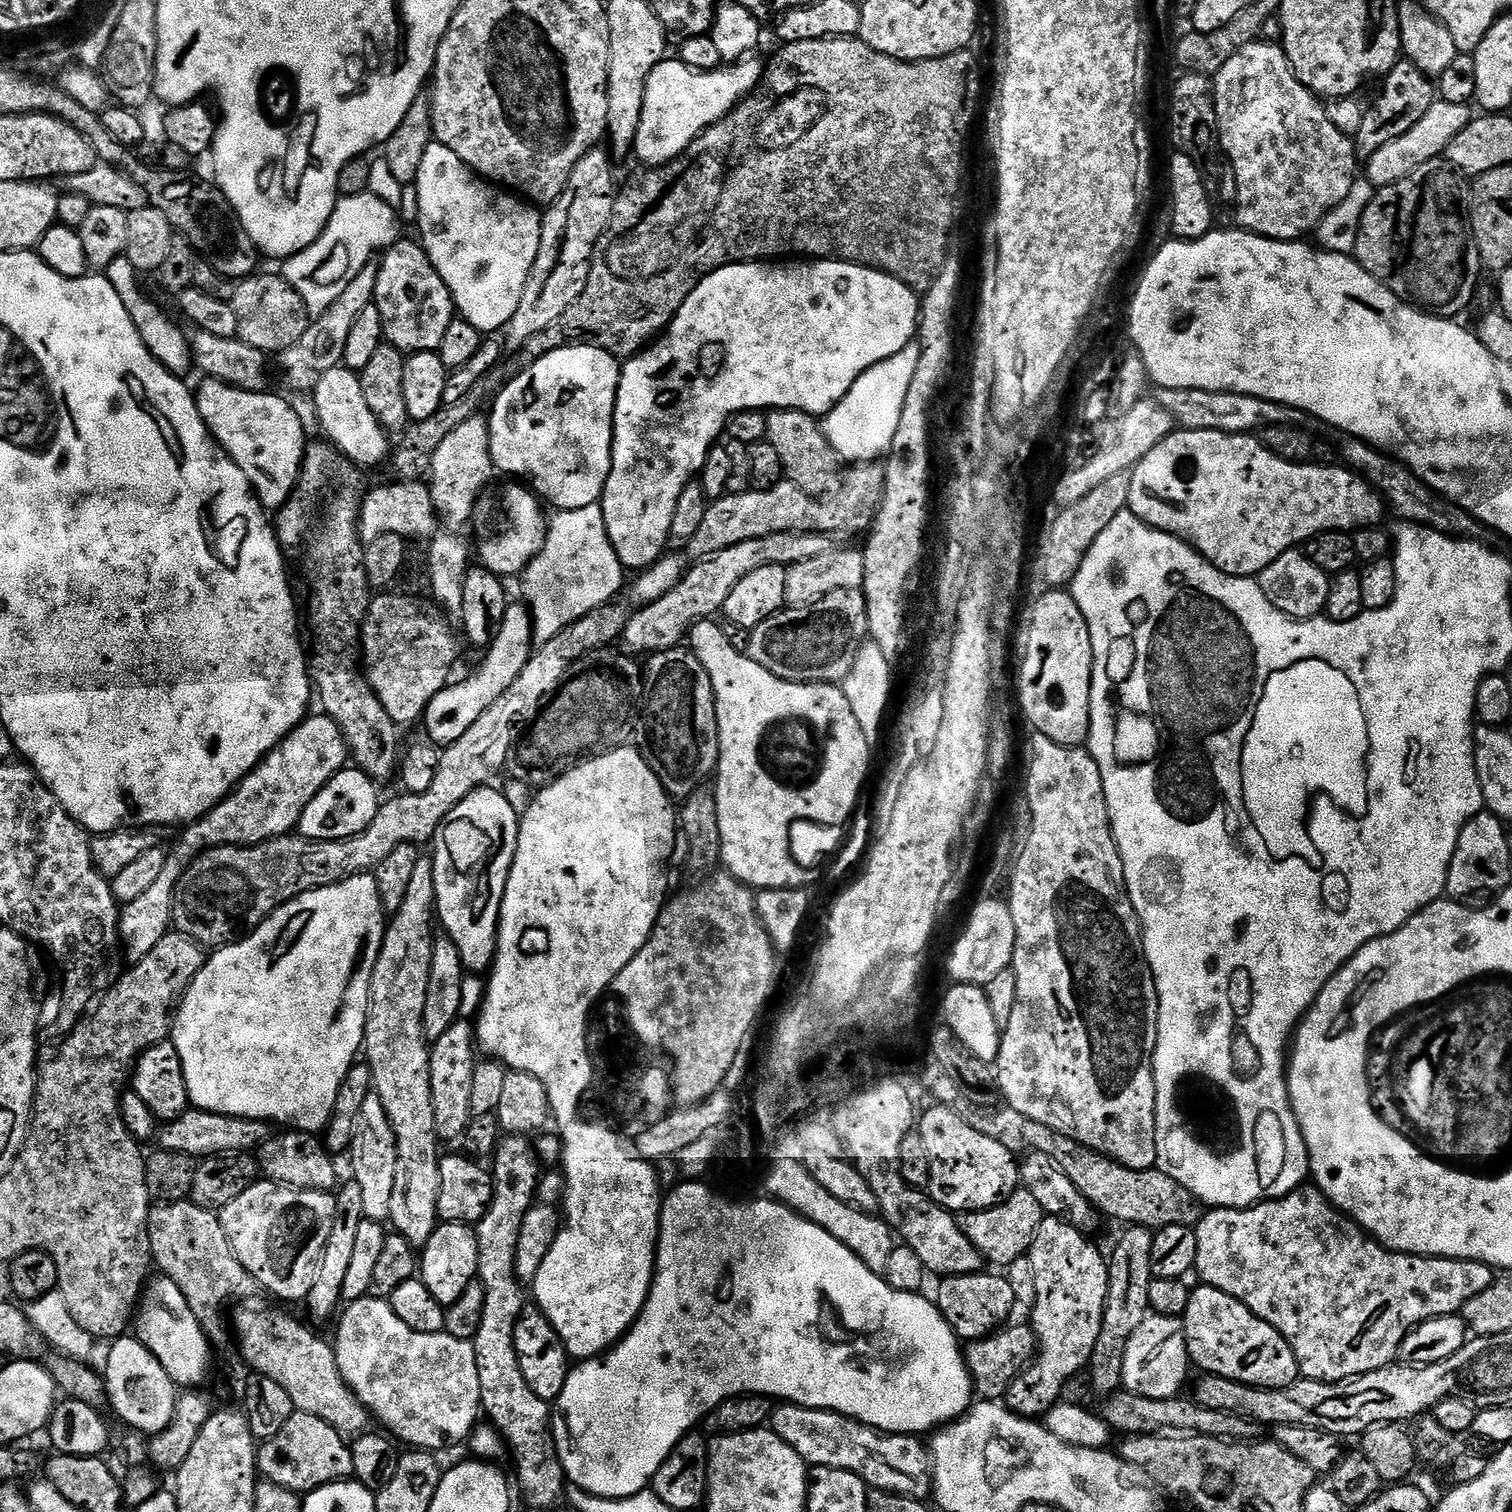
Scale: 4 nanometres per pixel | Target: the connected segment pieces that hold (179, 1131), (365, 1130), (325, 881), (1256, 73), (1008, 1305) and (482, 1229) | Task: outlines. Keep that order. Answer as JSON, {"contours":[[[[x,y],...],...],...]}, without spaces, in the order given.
{"contours":[[[[189,1110],[176,1120],[169,1120],[159,1129],[159,1147],[166,1152],[181,1152],[193,1158],[217,1156],[223,1152],[255,1153],[260,1145],[273,1135],[274,1128],[267,1120],[242,1118],[241,1116],[223,1116],[217,1112]]],[[[375,1094],[368,1096],[366,1102],[362,1102],[362,1110],[358,1113],[358,1122],[354,1126],[351,1156],[351,1179],[362,1189],[362,1210],[365,1217],[387,1221],[390,1214],[390,1197],[394,1194],[394,1170],[398,1166],[398,1154],[390,1118],[386,1116],[382,1102]]],[[[609,602],[602,608],[594,609],[581,620],[575,620],[573,624],[566,626],[558,634],[554,634],[550,642],[539,645],[526,662],[526,666],[522,666],[522,674],[514,678],[514,684],[502,694],[502,698],[498,698],[498,702],[494,702],[494,706],[490,706],[490,710],[486,710],[486,714],[482,714],[482,718],[478,718],[478,722],[474,722],[474,726],[470,726],[470,730],[466,730],[462,738],[458,738],[441,751],[438,776],[434,778],[430,790],[422,794],[404,792],[394,797],[393,800],[386,801],[385,804],[383,801],[377,807],[374,818],[370,826],[366,826],[366,830],[345,840],[308,840],[299,834],[289,834],[276,836],[272,840],[261,844],[251,844],[245,848],[238,846],[207,848],[201,856],[193,860],[178,882],[172,907],[172,928],[186,934],[201,946],[207,946],[212,950],[223,948],[224,945],[235,944],[248,933],[255,932],[257,926],[263,920],[268,919],[271,912],[276,911],[281,904],[290,903],[295,896],[312,892],[315,888],[334,886],[351,876],[371,873],[380,865],[382,858],[386,858],[394,850],[394,846],[402,844],[424,846],[427,840],[429,843],[435,837],[436,831],[440,829],[440,824],[446,818],[446,814],[450,814],[450,810],[454,810],[454,806],[458,806],[462,798],[466,798],[474,790],[485,787],[491,781],[488,780],[491,776],[502,772],[505,765],[509,763],[514,752],[514,745],[518,740],[516,727],[524,730],[531,725],[532,721],[540,715],[540,710],[546,701],[564,681],[572,666],[584,656],[590,655],[591,652],[615,645],[623,637],[630,612],[629,609],[626,610],[616,603]]],[[[1257,42],[1238,50],[1238,54],[1234,54],[1234,58],[1230,58],[1230,62],[1226,62],[1226,66],[1222,66],[1222,70],[1216,72],[1214,91],[1218,148],[1223,155],[1224,152],[1228,155],[1228,160],[1232,163],[1232,172],[1236,175],[1236,220],[1240,223],[1237,225],[1243,231],[1253,232],[1256,236],[1265,236],[1267,240],[1303,241],[1307,237],[1304,235],[1307,232],[1308,235],[1315,233],[1322,218],[1326,218],[1326,214],[1330,214],[1330,210],[1334,210],[1334,206],[1338,206],[1338,202],[1342,202],[1342,198],[1350,194],[1350,186],[1354,186],[1358,178],[1358,172],[1356,172],[1358,157],[1353,137],[1342,134],[1342,130],[1338,130],[1338,126],[1330,122],[1327,107],[1292,73],[1292,65],[1289,64],[1283,47],[1279,43]]],[[[985,1270],[969,1276],[945,1276],[939,1281],[940,1289],[934,1295],[934,1303],[961,1341],[971,1342],[983,1336],[991,1336],[1009,1323],[1008,1315],[1012,1308],[1017,1307],[1007,1275],[991,1276],[990,1272]]],[[[508,1134],[496,1146],[491,1161],[492,1205],[475,1225],[478,1238],[477,1277],[484,1283],[486,1307],[482,1309],[482,1326],[475,1338],[478,1362],[480,1406],[487,1423],[493,1424],[505,1442],[516,1467],[514,1484],[518,1496],[532,1508],[552,1508],[566,1496],[564,1467],[558,1458],[552,1429],[553,1405],[538,1398],[522,1378],[522,1366],[514,1346],[514,1326],[526,1303],[526,1288],[516,1278],[516,1251],[522,1218],[534,1206],[534,1197],[542,1175],[538,1157],[524,1134]]]]}

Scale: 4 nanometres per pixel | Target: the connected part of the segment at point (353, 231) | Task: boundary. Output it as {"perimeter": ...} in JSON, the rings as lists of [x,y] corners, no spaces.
{"perimeter":[[[369,190],[357,196],[337,199],[336,209],[332,211],[330,222],[325,226],[324,233],[319,236],[315,244],[311,244],[298,255],[289,256],[283,261],[282,275],[290,282],[290,286],[294,286],[294,290],[298,290],[298,294],[302,294],[302,302],[306,302],[309,317],[315,318],[323,314],[346,290],[348,283],[376,256],[375,252],[383,253],[401,239],[400,220],[396,217],[395,210],[382,197],[375,196],[374,193],[375,191]]]}

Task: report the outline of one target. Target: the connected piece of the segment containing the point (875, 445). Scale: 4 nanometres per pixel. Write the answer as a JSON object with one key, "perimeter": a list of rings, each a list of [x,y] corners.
{"perimeter":[[[913,342],[898,350],[898,354],[870,366],[870,370],[863,372],[858,382],[850,386],[846,398],[842,398],[842,402],[823,417],[824,437],[841,461],[853,465],[876,462],[891,448],[894,434],[898,434],[898,418],[902,418],[906,390],[910,390],[914,370],[918,370],[919,357],[920,345]]]}

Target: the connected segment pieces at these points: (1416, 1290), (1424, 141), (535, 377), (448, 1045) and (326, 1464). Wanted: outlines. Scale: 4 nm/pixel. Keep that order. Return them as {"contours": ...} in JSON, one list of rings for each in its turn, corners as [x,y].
{"contours":[[[[1301,1186],[1290,1194],[1281,1196],[1279,1200],[1261,1200],[1251,1208],[1212,1208],[1201,1215],[1194,1225],[1198,1238],[1198,1254],[1196,1255],[1195,1275],[1200,1275],[1205,1285],[1217,1288],[1242,1302],[1262,1322],[1274,1326],[1282,1338],[1294,1350],[1296,1361],[1300,1367],[1300,1376],[1306,1380],[1325,1380],[1337,1384],[1339,1380],[1350,1380],[1379,1368],[1385,1368],[1400,1355],[1400,1347],[1406,1334],[1422,1322],[1433,1320],[1435,1316],[1451,1316],[1459,1313],[1470,1298],[1482,1294],[1486,1286],[1494,1279],[1494,1269],[1477,1260],[1448,1260],[1444,1256],[1411,1256],[1405,1252],[1394,1252],[1384,1247],[1379,1240],[1373,1240],[1359,1224],[1350,1216],[1344,1215],[1339,1208],[1329,1202],[1328,1197],[1315,1186]]],[[[1437,98],[1430,106],[1430,110],[1426,110],[1423,118],[1414,122],[1414,126],[1410,126],[1410,130],[1406,130],[1402,138],[1393,138],[1391,142],[1386,142],[1386,146],[1380,147],[1366,161],[1366,168],[1368,168],[1366,178],[1371,182],[1373,189],[1379,190],[1394,182],[1402,182],[1402,178],[1414,174],[1418,166],[1431,160],[1441,159],[1447,153],[1450,142],[1454,142],[1454,137],[1460,131],[1466,130],[1468,123],[1473,120],[1474,111],[1472,110],[1474,110],[1472,104],[1446,102]]],[[[570,344],[538,358],[538,362],[507,381],[495,393],[496,405],[488,416],[493,465],[499,471],[501,468],[509,472],[512,475],[509,477],[527,482],[537,497],[548,499],[553,509],[561,512],[597,503],[604,495],[612,469],[612,415],[616,409],[621,367],[621,361],[605,348]]],[[[457,1020],[430,1048],[430,1094],[434,1098],[434,1122],[436,1134],[444,1142],[459,1141],[474,1119],[470,1110],[470,1088],[478,1063],[478,1045],[476,1029],[466,1020]]],[[[295,1411],[290,1422],[286,1422],[274,1438],[259,1445],[256,1467],[267,1483],[289,1488],[297,1494],[307,1494],[315,1488],[349,1479],[354,1470],[354,1458],[349,1441],[337,1428],[322,1422],[322,1418],[314,1418],[314,1414]]]]}

